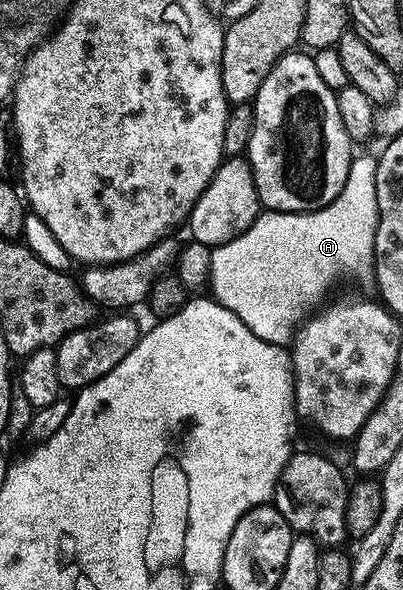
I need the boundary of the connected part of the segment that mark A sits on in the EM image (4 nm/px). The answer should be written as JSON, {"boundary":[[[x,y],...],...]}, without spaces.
{"boundary":[[[358,153],[356,157],[354,157],[353,163],[349,166],[347,184],[343,184],[343,192],[339,192],[339,196],[335,196],[335,200],[331,200],[331,204],[327,204],[322,210],[308,210],[305,214],[284,214],[278,210],[262,212],[257,215],[257,218],[251,224],[251,228],[247,228],[247,232],[243,232],[238,238],[231,240],[227,244],[212,247],[213,255],[211,256],[211,272],[209,273],[212,297],[231,312],[235,312],[235,316],[239,316],[239,320],[243,320],[243,324],[247,324],[247,328],[251,328],[251,332],[255,332],[255,336],[259,336],[263,340],[267,340],[276,346],[288,347],[290,343],[293,342],[302,323],[318,309],[316,306],[324,300],[325,293],[327,293],[340,278],[366,277],[368,279],[370,275],[372,275],[373,249],[375,248],[375,232],[377,231],[377,197],[375,196],[376,171],[377,158],[374,157],[374,155]]]}

